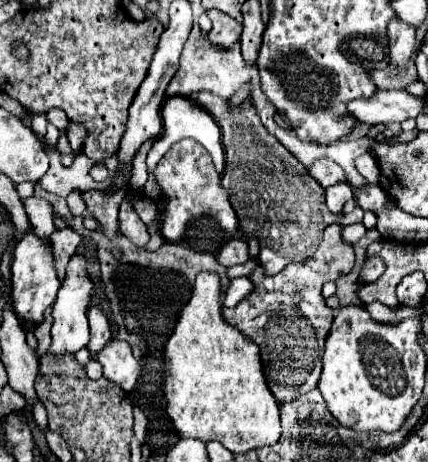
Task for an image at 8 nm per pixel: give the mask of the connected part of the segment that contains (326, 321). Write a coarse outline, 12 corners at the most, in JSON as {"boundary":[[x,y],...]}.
{"boundary":[[342,224],[274,276],[226,322],[260,346],[278,404],[314,388],[334,310],[320,290],[348,274]]}

